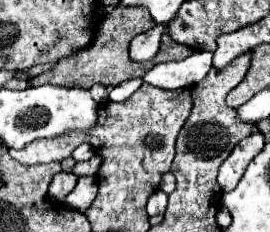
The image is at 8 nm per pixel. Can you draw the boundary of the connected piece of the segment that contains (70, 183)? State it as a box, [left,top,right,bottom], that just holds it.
[49,173,77,201]

